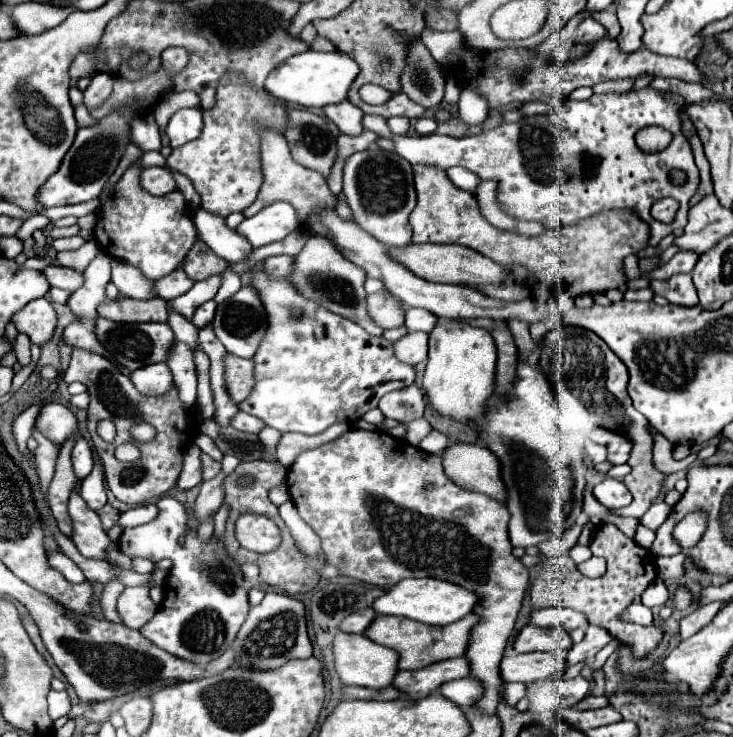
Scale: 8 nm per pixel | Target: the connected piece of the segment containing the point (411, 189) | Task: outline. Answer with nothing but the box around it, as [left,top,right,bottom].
[343,148,415,246]

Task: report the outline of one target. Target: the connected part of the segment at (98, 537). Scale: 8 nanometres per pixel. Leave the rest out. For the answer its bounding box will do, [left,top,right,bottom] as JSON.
[69,494,111,558]

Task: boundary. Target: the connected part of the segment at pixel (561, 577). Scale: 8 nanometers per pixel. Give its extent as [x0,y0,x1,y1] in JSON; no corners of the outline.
[531,524,663,658]

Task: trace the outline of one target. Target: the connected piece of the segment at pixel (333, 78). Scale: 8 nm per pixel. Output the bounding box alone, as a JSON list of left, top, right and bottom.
[265,50,359,108]

